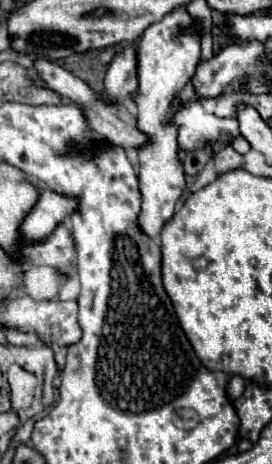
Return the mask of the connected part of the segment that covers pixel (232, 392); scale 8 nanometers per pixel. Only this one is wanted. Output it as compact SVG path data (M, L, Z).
M239 375L231 377L229 387L227 387L227 393L229 393L229 397L231 397L233 401L243 393L243 389L245 389L245 381L243 381L243 377L239 377Z

